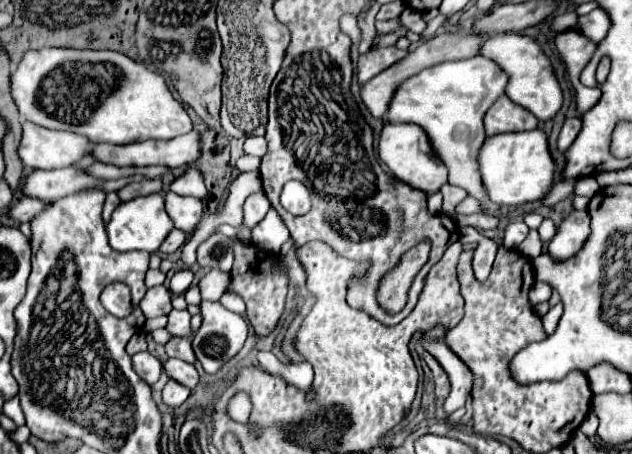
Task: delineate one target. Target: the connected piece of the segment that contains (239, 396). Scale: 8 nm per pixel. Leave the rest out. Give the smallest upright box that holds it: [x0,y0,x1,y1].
[227,392,251,424]

